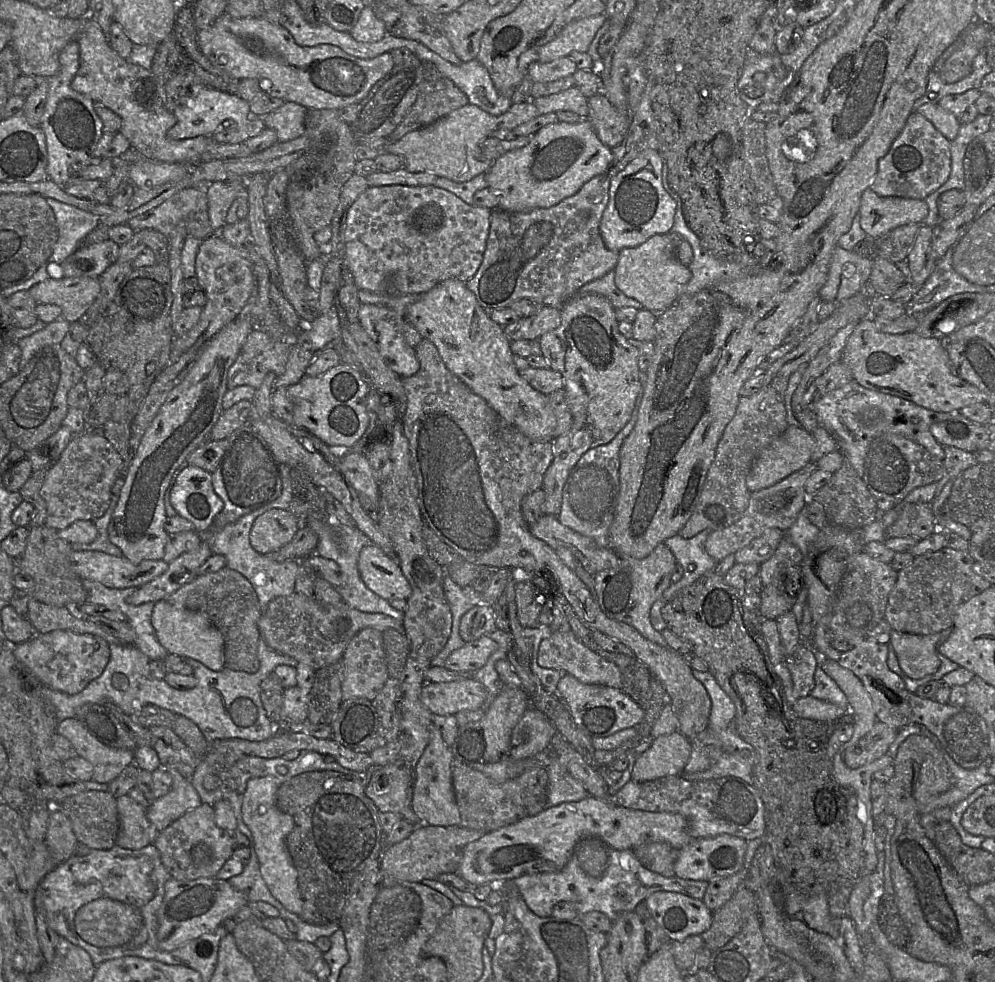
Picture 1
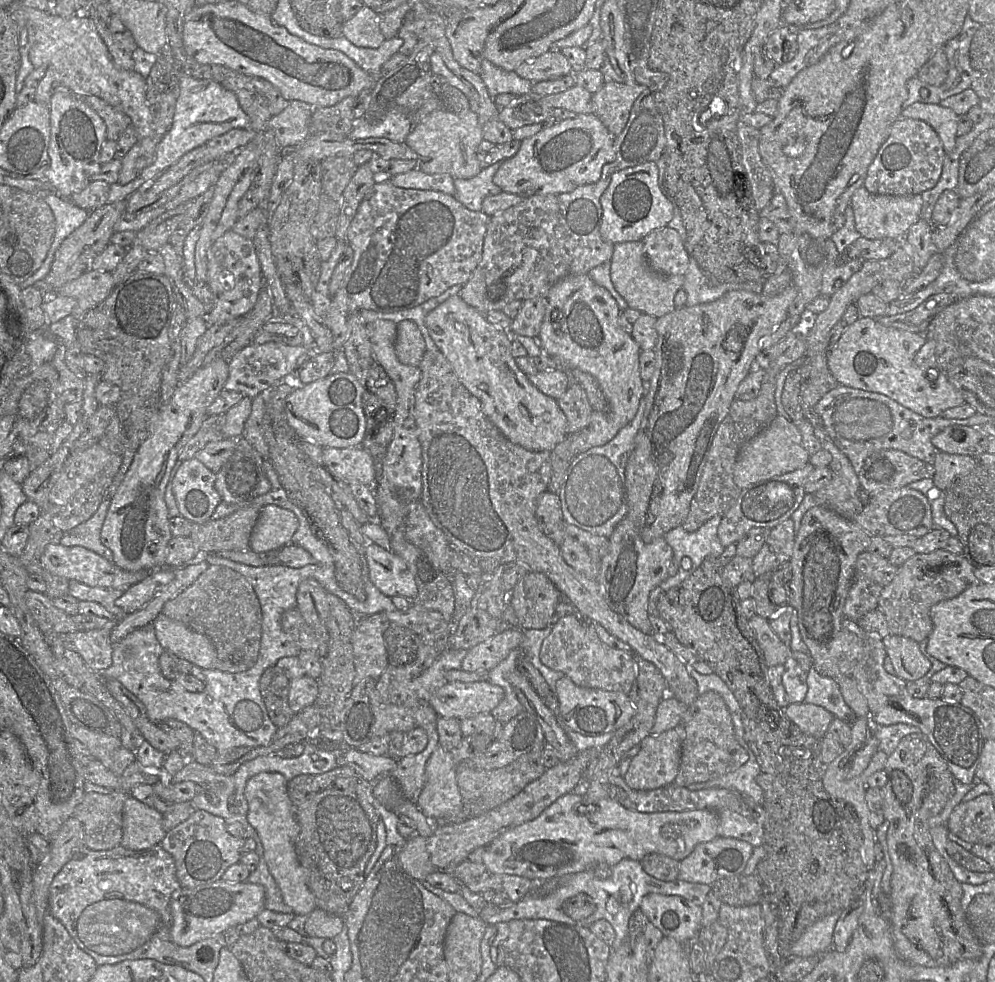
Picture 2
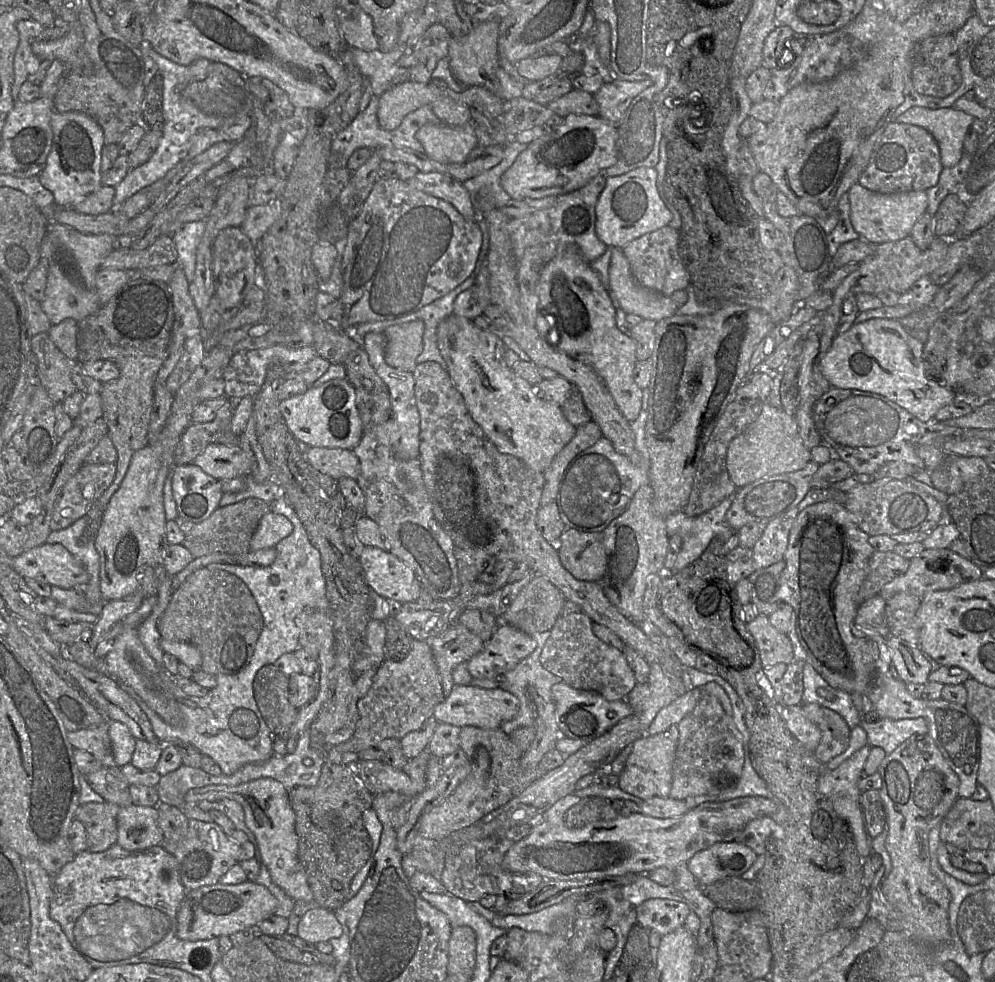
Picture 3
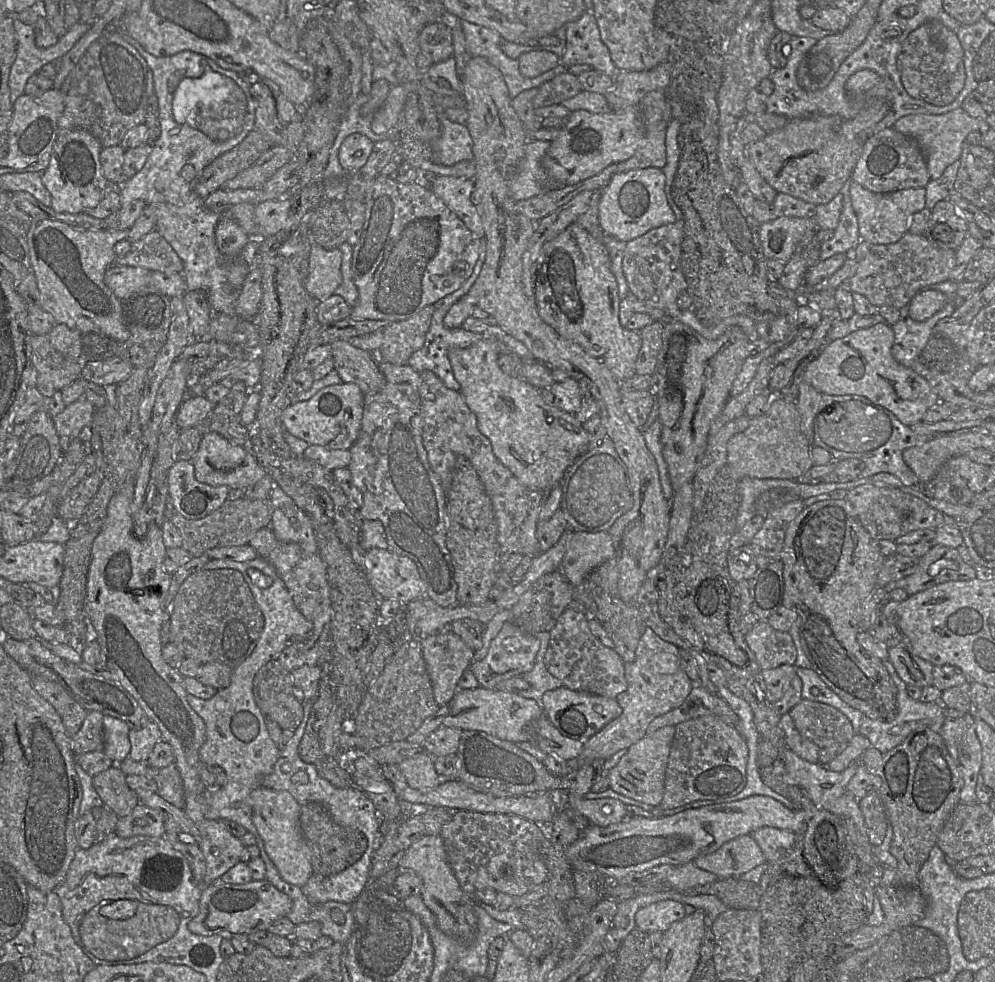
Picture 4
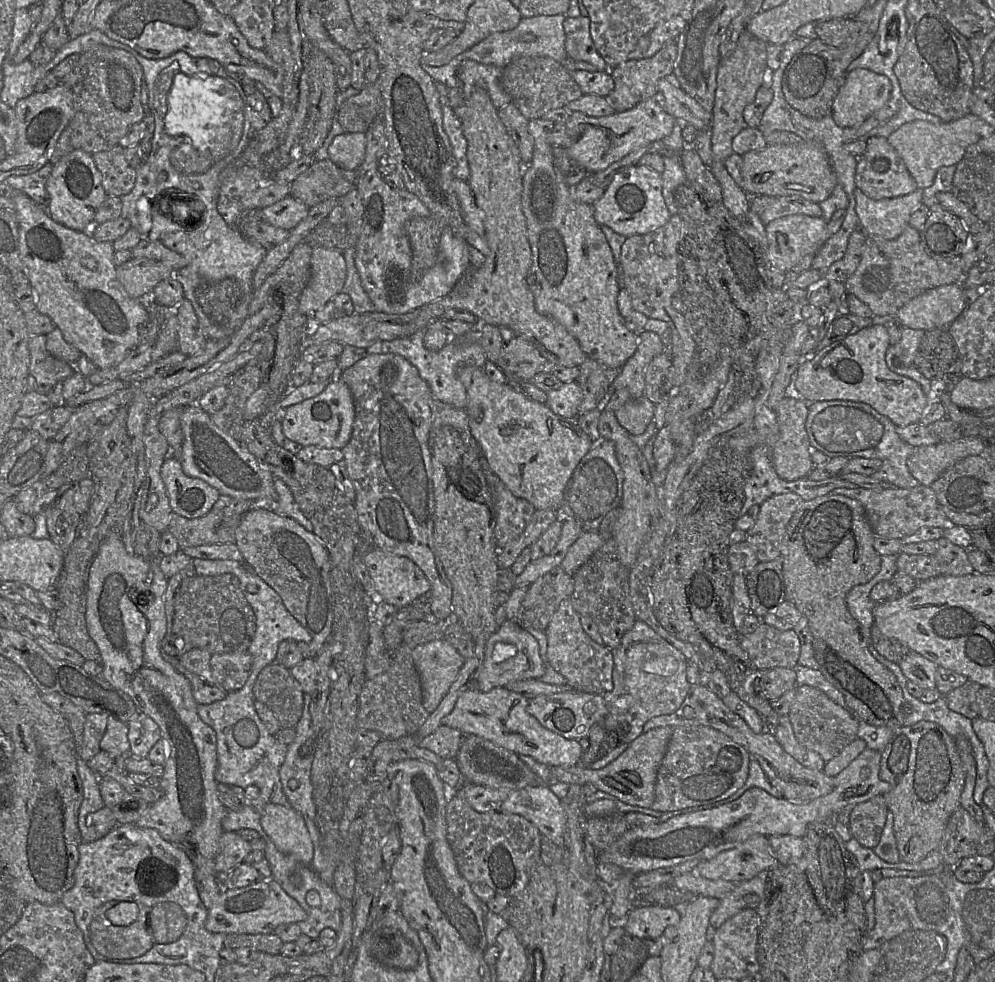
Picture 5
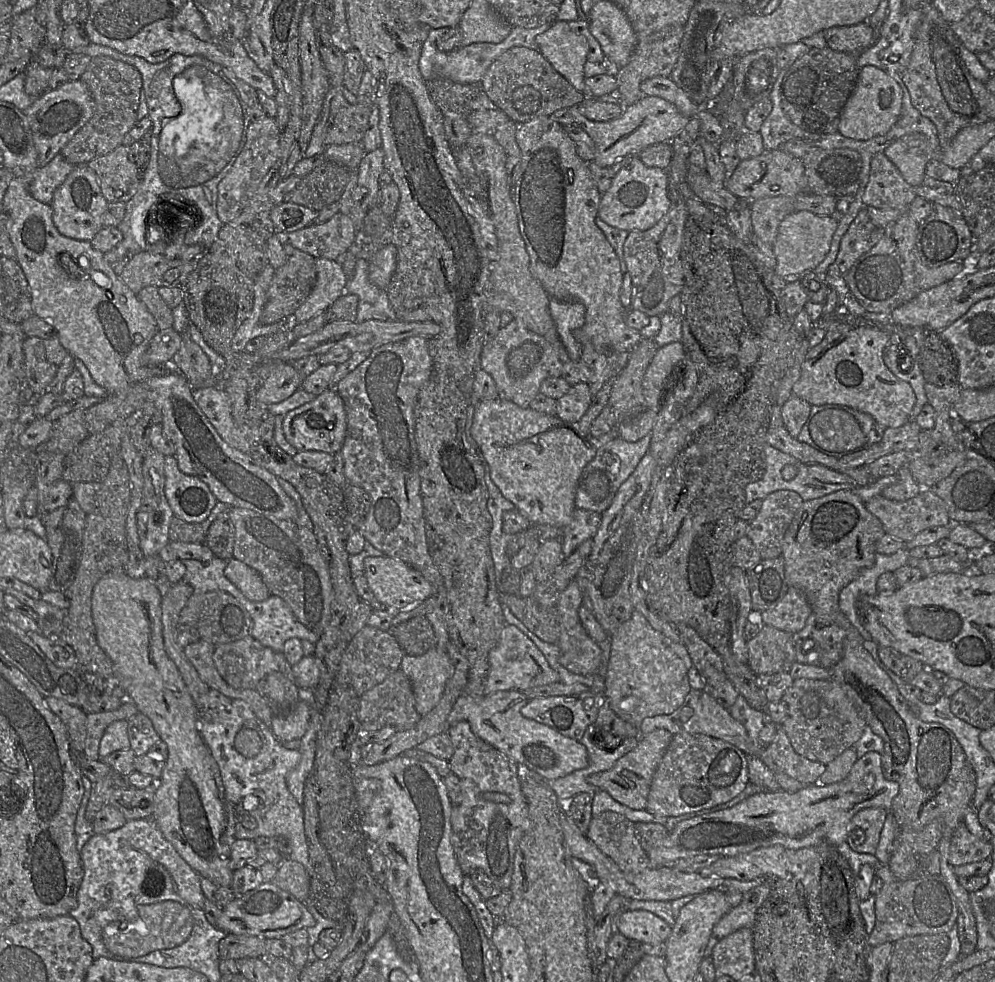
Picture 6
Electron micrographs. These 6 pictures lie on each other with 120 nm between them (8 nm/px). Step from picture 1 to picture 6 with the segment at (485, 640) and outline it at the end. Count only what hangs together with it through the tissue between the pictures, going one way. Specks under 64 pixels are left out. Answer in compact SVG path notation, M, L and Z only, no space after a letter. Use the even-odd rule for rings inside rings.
M505 624L499 641L488 655L489 672L485 695L503 690L525 692L530 688L560 681L559 674L550 667L543 653L519 628Z

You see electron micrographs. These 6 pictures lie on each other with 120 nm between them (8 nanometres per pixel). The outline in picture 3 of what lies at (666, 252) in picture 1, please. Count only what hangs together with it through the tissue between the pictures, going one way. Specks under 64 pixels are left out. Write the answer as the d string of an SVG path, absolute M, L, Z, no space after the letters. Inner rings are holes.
M612 248L609 282L620 308L627 315L635 314L656 323L677 315L671 297L648 290L636 282L622 248Z

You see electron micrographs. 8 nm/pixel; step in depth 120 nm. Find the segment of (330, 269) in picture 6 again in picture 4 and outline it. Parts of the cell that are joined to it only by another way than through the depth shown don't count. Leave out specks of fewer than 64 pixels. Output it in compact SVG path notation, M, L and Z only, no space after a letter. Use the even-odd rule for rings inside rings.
M312 245L305 289L317 302L332 296L342 282L341 264L342 252L338 248L326 250Z

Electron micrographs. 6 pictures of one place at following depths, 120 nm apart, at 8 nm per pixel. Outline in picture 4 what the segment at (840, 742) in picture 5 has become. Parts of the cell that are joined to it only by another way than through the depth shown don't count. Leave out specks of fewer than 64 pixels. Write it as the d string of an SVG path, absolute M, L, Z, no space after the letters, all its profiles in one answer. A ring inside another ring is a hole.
M801 699L790 712L796 729L819 748L819 763L827 765L848 746L855 731L850 720L833 706Z

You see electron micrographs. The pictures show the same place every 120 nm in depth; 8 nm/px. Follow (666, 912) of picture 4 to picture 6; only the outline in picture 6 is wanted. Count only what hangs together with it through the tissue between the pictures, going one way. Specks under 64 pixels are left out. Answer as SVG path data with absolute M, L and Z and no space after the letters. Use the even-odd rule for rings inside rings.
M626 910L619 914L616 931L628 940L642 944L666 942L672 932L672 926L662 918L646 910Z

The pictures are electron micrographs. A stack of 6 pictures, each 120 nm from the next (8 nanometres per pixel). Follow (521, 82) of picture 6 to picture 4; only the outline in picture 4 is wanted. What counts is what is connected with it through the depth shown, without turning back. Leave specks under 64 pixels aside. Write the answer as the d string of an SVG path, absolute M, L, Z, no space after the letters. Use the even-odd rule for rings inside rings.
M562 72L537 88L533 106L541 108L562 103L583 91L578 77L570 72Z

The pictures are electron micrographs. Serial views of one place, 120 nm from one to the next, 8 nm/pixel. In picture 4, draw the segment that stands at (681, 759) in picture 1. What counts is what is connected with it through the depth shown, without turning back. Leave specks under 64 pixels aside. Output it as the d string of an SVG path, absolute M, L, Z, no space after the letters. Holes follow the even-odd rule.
M664 726L632 744L607 773L609 788L628 798L658 807L664 794L666 767L674 736L675 726Z

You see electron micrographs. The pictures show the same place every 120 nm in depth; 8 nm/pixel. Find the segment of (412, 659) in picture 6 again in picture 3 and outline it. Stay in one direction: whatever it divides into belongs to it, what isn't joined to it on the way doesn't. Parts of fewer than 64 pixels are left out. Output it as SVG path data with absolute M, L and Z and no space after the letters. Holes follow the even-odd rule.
M454 623L449 629L429 641L441 677L446 698L453 686L453 669L479 653L485 642L465 626Z

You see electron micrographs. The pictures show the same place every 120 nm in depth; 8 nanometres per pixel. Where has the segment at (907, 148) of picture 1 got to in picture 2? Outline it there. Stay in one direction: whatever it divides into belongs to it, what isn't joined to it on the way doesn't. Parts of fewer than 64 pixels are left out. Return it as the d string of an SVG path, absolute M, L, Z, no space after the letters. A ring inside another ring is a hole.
M901 117L870 165L863 186L872 194L917 195L934 188L947 168L945 143L929 122Z

